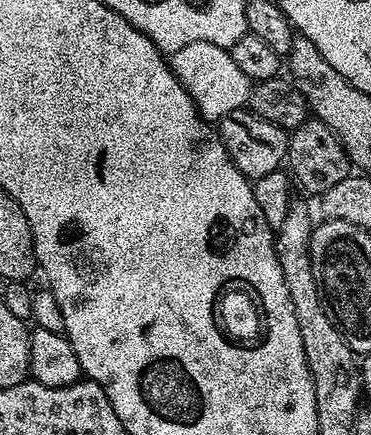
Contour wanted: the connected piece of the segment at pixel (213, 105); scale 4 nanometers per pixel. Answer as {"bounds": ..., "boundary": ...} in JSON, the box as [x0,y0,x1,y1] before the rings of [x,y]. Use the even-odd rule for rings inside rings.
{"bounds":[168,42,251,120],"boundary":[[[187,42],[187,46],[183,46],[183,50],[175,50],[168,61],[175,78],[179,78],[183,90],[191,94],[204,120],[222,120],[224,116],[232,116],[248,105],[251,81],[243,70],[239,70],[239,66],[235,66],[235,58],[231,58],[228,48],[220,48],[211,42]]]}

